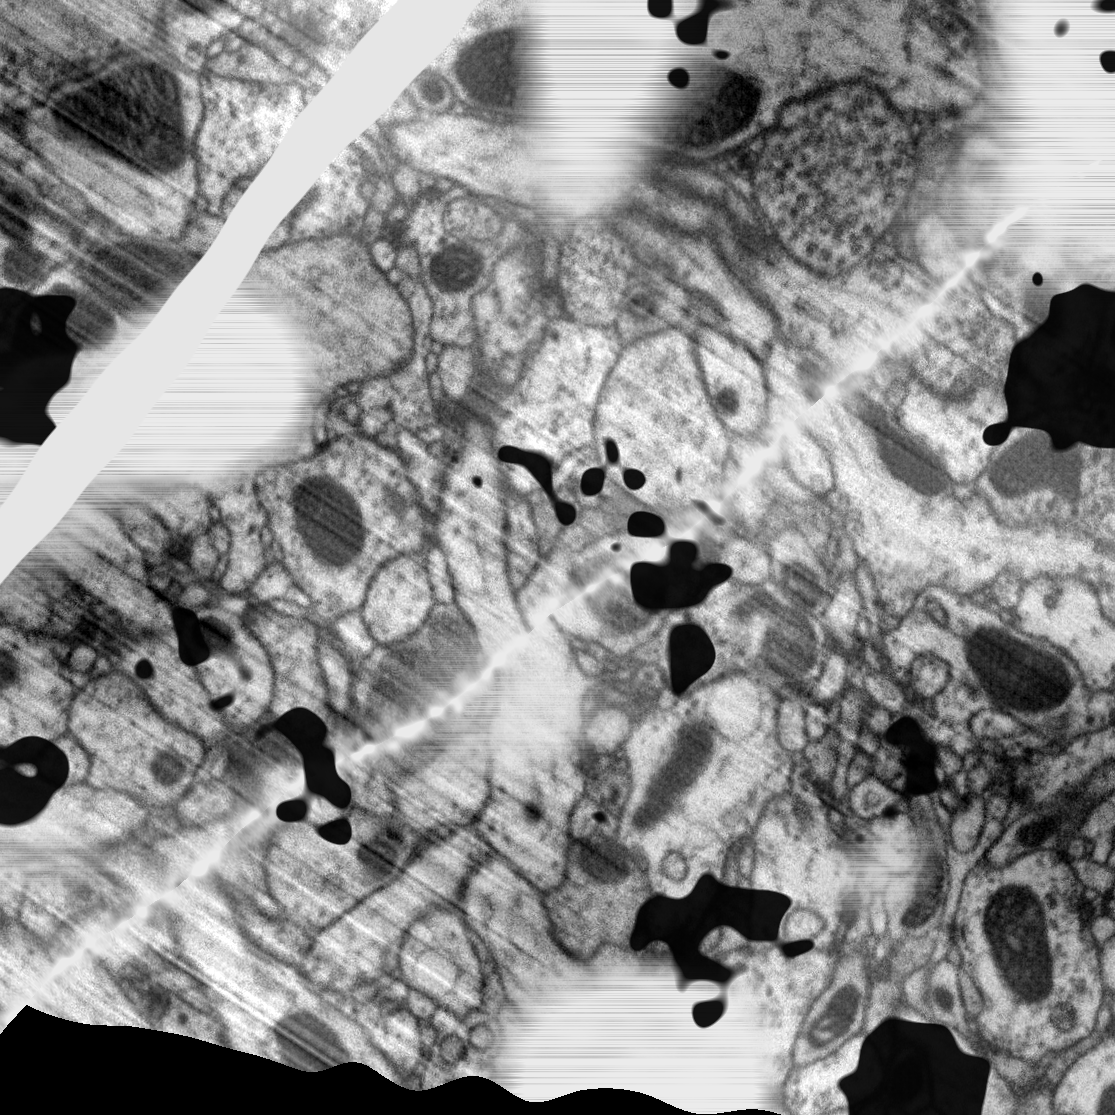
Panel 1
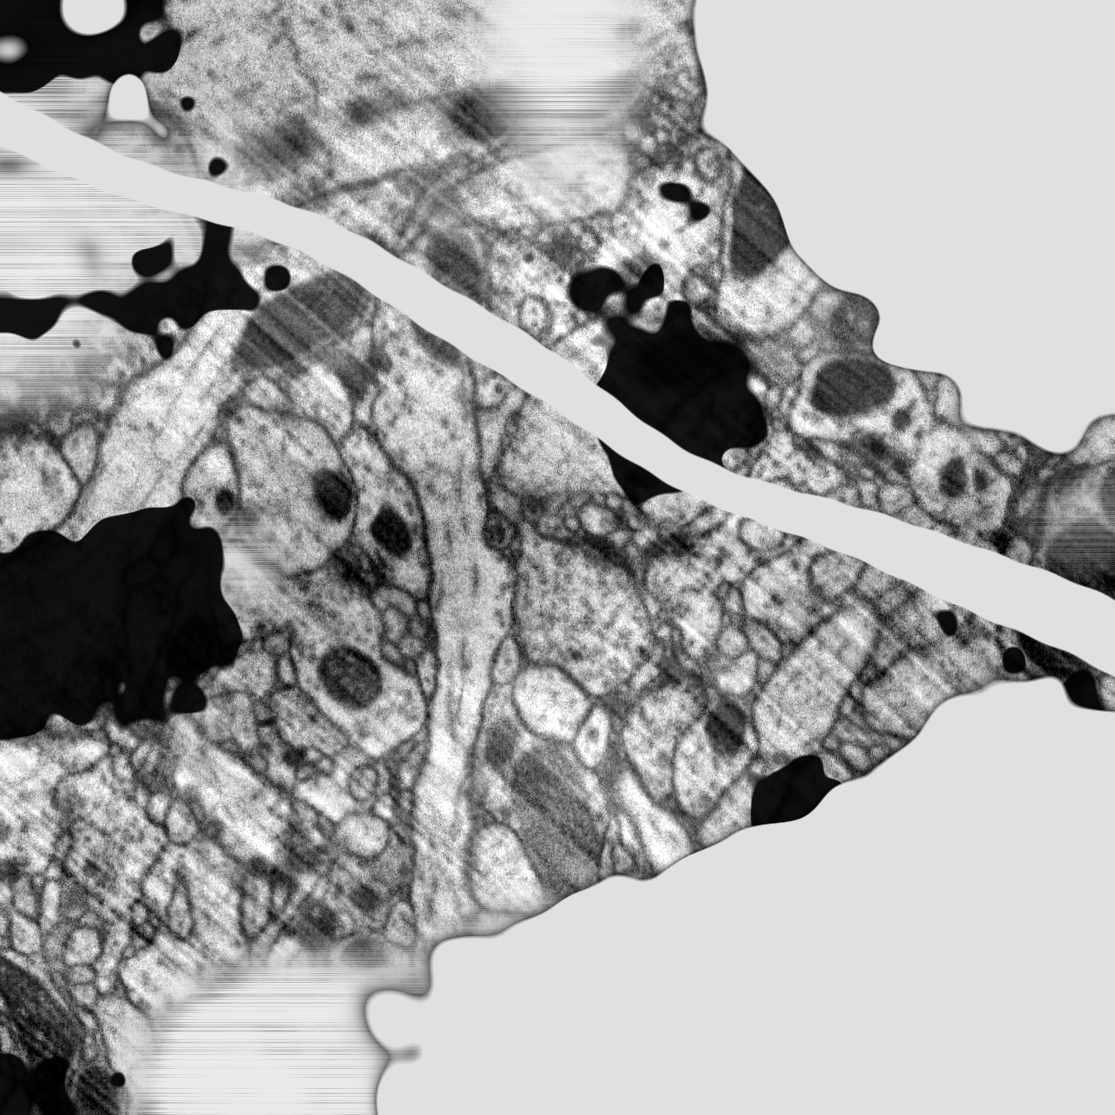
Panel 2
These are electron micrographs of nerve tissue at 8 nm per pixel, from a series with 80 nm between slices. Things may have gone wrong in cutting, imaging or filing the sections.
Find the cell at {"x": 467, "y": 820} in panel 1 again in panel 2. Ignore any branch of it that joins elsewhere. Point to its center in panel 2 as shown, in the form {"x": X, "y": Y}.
{"x": 499, "y": 876}

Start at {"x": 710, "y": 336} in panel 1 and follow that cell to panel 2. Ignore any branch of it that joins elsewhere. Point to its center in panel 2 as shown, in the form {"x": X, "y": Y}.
{"x": 208, "y": 488}

